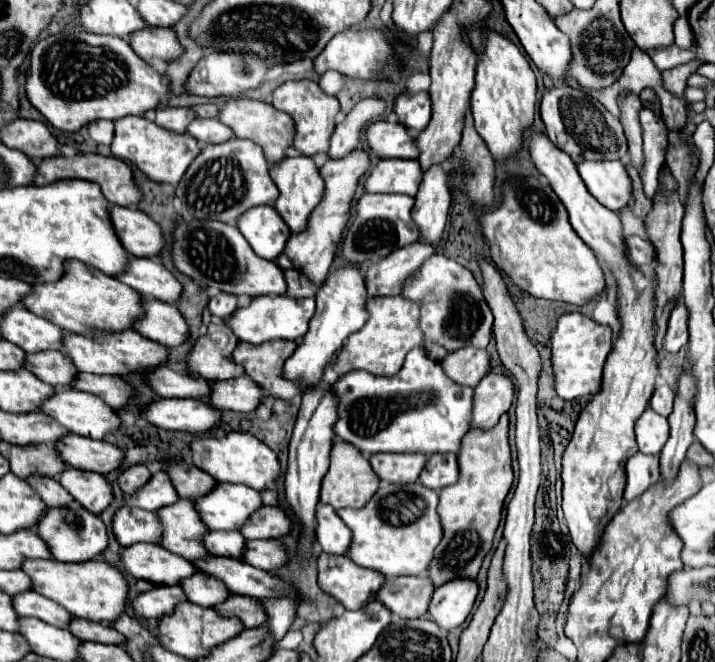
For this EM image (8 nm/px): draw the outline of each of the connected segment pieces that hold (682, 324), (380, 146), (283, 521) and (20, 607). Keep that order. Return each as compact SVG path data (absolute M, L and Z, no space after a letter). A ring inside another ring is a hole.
M684 304L676 306L670 314L670 320L668 320L668 332L666 332L666 338L664 338L664 348L668 348L670 354L676 354L682 346L686 346L688 342L688 310L684 310Z
M372 122L366 128L366 144L376 158L418 158L414 138L398 122Z
M262 506L240 526L240 534L246 540L280 538L288 532L290 532L290 520L276 506Z
M32 590L12 596L12 606L18 616L34 616L34 618L38 618L46 624L58 626L58 628L66 628L68 622L72 620L72 616L62 606L58 606L56 602L36 594Z

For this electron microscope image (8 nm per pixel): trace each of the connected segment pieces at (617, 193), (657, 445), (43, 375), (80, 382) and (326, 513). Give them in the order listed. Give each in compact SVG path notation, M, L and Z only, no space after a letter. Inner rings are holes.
M582 160L578 162L578 174L600 204L614 212L626 206L632 182L620 160Z
M648 408L636 422L636 442L644 454L660 454L668 440L668 422Z
M58 350L26 354L24 368L30 370L34 376L38 376L42 382L52 386L68 386L72 374L76 374L72 362L68 362L68 358L64 358L64 354L60 354Z
M78 372L70 388L90 392L102 398L114 410L120 410L126 404L126 400L132 396L132 388L120 376L100 376L100 374Z
M320 506L316 510L316 540L328 554L346 554L352 534L348 526L334 514L332 506Z

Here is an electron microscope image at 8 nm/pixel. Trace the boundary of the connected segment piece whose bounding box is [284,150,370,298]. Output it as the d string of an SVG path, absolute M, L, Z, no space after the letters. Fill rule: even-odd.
M352 152L348 154L348 158L342 158L342 160L328 160L322 168L320 168L320 174L322 174L322 180L326 184L326 190L324 190L324 196L320 200L320 204L312 210L310 218L308 218L308 224L306 224L306 230L302 232L294 232L290 234L288 242L286 242L286 248L284 248L284 254L290 258L290 262L294 264L294 270L284 270L284 278L286 278L286 296L288 298L304 298L304 296L314 296L316 294L316 288L320 288L328 276L328 270L330 270L330 264L334 260L334 254L336 254L336 246L340 242L340 234L348 222L348 208L350 208L350 200L356 192L356 184L358 180L364 176L364 172L368 170L370 166L370 158L366 152Z

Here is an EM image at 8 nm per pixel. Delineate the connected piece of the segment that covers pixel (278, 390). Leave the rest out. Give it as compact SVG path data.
M272 340L256 346L248 346L248 342L238 342L232 358L234 362L242 364L244 374L256 382L266 394L282 400L292 400L300 390L292 386L292 382L284 382L280 378L280 366L284 358L292 354L296 348L296 341Z

